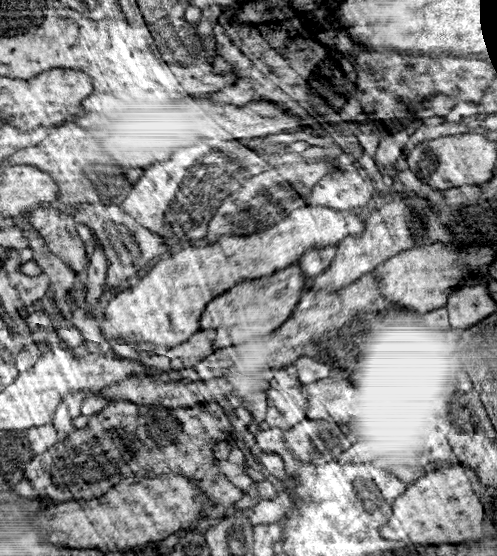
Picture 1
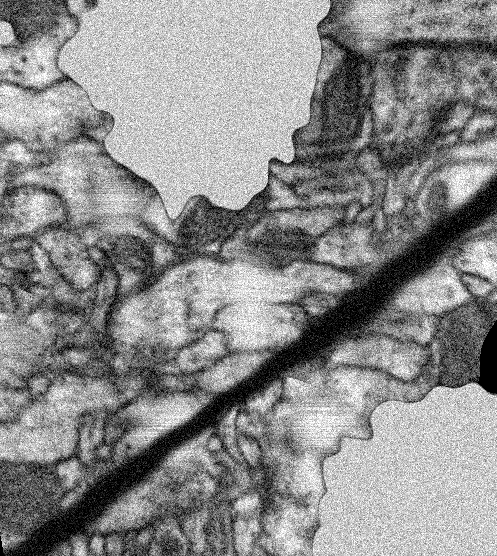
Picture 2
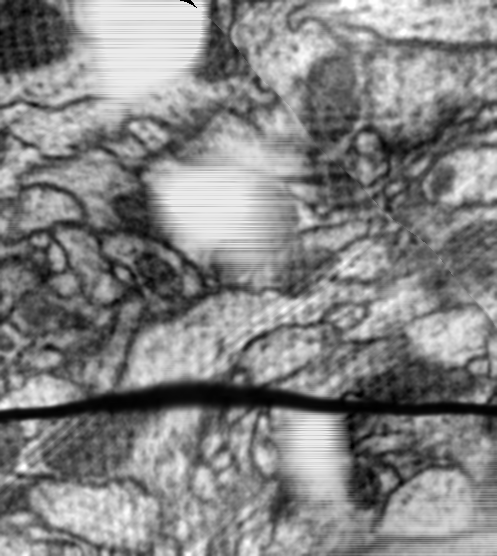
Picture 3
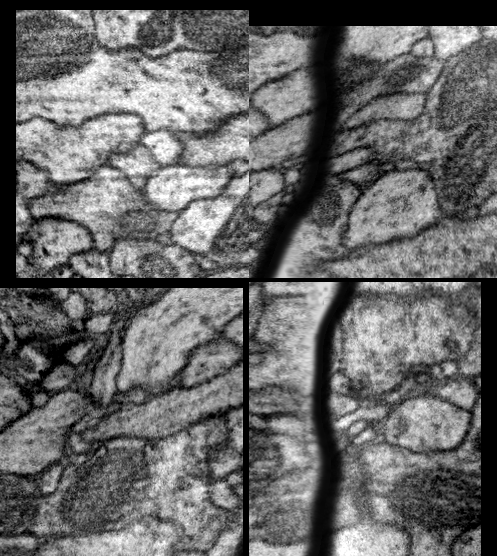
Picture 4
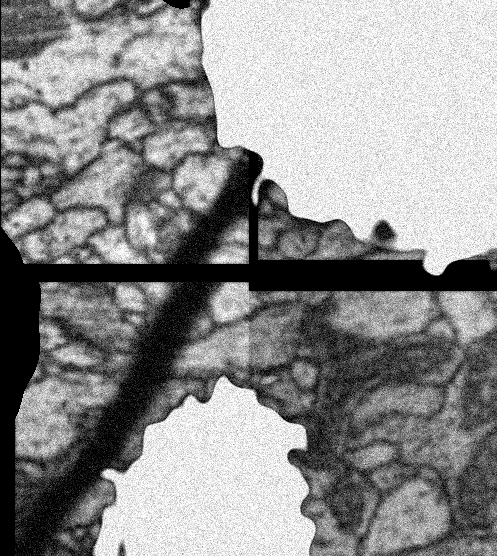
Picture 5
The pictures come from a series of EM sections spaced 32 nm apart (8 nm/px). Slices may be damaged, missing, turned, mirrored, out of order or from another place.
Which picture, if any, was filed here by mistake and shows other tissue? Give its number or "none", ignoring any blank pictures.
none

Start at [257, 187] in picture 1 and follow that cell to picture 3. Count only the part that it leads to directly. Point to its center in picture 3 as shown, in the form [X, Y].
[295, 269]

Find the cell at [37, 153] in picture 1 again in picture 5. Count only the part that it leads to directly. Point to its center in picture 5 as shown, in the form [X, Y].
[116, 176]

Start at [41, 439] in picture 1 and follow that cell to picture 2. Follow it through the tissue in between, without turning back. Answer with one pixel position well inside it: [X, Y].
[69, 473]

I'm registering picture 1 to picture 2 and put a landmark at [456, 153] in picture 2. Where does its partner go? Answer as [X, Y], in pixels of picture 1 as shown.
[443, 129]

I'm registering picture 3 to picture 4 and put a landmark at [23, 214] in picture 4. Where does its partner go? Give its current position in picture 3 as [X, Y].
[11, 182]

